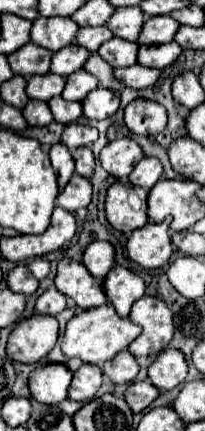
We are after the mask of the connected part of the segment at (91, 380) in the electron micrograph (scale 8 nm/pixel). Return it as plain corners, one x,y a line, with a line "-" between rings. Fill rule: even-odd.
82,365
72,377
68,399
88,403
90,399
94,399
96,391
100,389
100,385
102,385
102,371
100,371
100,367
96,367
96,365

